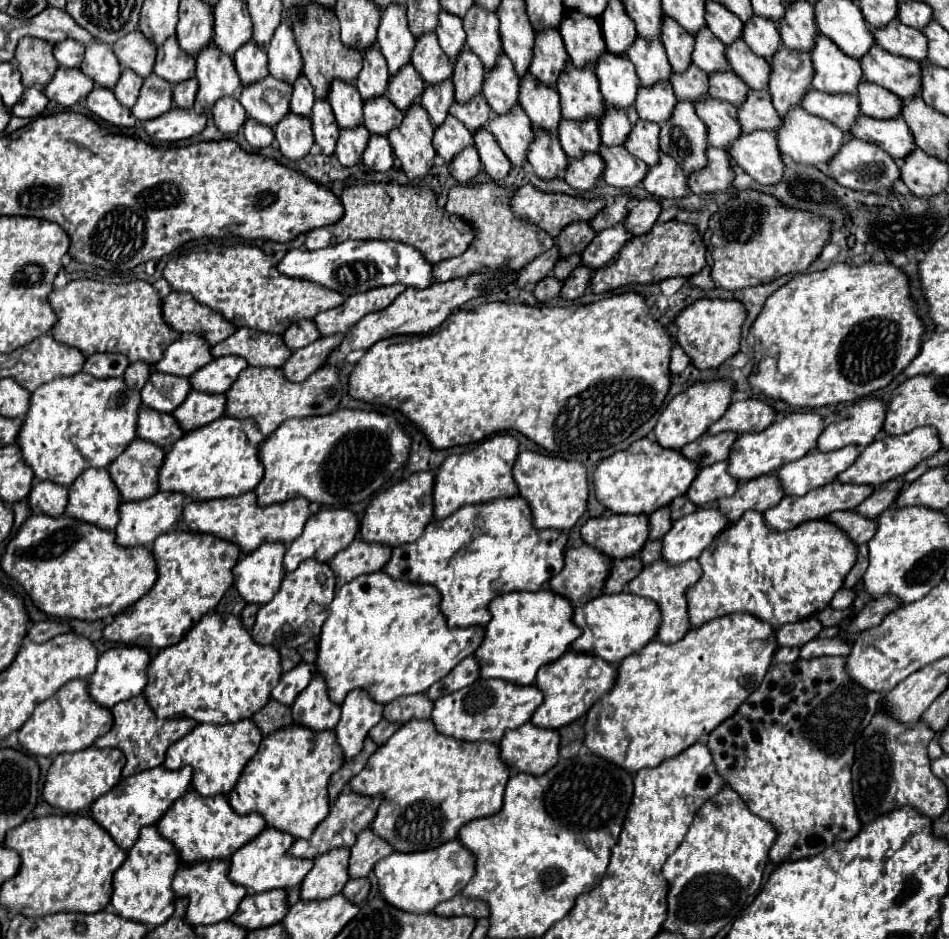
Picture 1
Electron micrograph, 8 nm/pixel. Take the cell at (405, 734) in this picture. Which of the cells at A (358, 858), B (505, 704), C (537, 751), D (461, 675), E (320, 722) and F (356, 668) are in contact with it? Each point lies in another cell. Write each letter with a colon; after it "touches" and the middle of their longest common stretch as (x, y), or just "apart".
A: touches (383, 838)
B: touches (458, 738)
C: touches (503, 759)
D: apart
E: apart
F: apart

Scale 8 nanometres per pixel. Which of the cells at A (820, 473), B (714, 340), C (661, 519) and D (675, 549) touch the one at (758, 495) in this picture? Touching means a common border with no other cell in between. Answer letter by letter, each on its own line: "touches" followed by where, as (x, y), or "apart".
A: touches (780, 483)
B: apart
C: apart
D: touches (723, 514)

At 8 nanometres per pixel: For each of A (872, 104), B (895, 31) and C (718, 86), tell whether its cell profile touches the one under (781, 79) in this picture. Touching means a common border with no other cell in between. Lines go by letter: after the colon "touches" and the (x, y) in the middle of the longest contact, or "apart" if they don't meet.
A: apart
B: apart
C: apart

